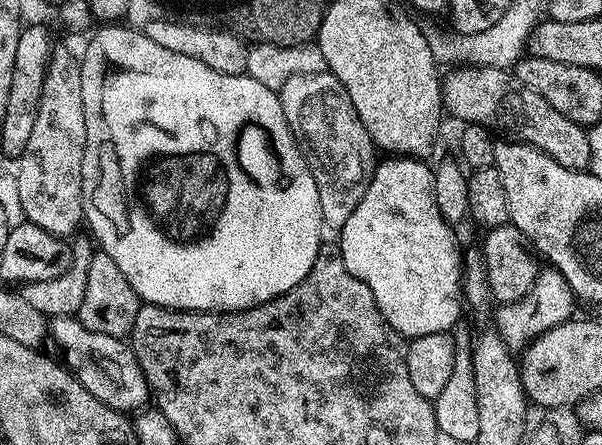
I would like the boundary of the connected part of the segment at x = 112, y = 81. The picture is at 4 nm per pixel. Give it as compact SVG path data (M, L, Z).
M103 27L105 28L101 29L88 42L87 49L84 50L83 56L81 52L81 59L79 60L81 102L85 106L85 138L87 139L85 142L85 154L83 155L83 215L86 227L91 227L92 233L90 232L90 235L94 237L97 244L97 239L99 239L98 247L105 254L109 254L109 258L113 258L113 262L117 262L118 268L121 269L121 274L125 274L129 286L133 286L133 290L142 303L156 304L162 308L177 308L184 312L240 312L246 308L269 302L273 298L285 294L293 286L297 286L297 282L301 282L305 278L305 274L309 274L309 270L317 258L319 245L324 243L325 240L325 236L323 236L325 235L325 229L321 218L321 198L317 195L317 182L313 182L313 174L307 165L307 157L303 155L300 141L291 133L291 127L285 118L285 110L281 110L278 91L261 86L256 78L249 75L221 74L210 66L205 66L205 62L201 62L197 58L188 58L185 54L176 54L173 50L164 50L162 46L157 46L157 42L151 41L141 30L135 29L134 32L131 28Z

